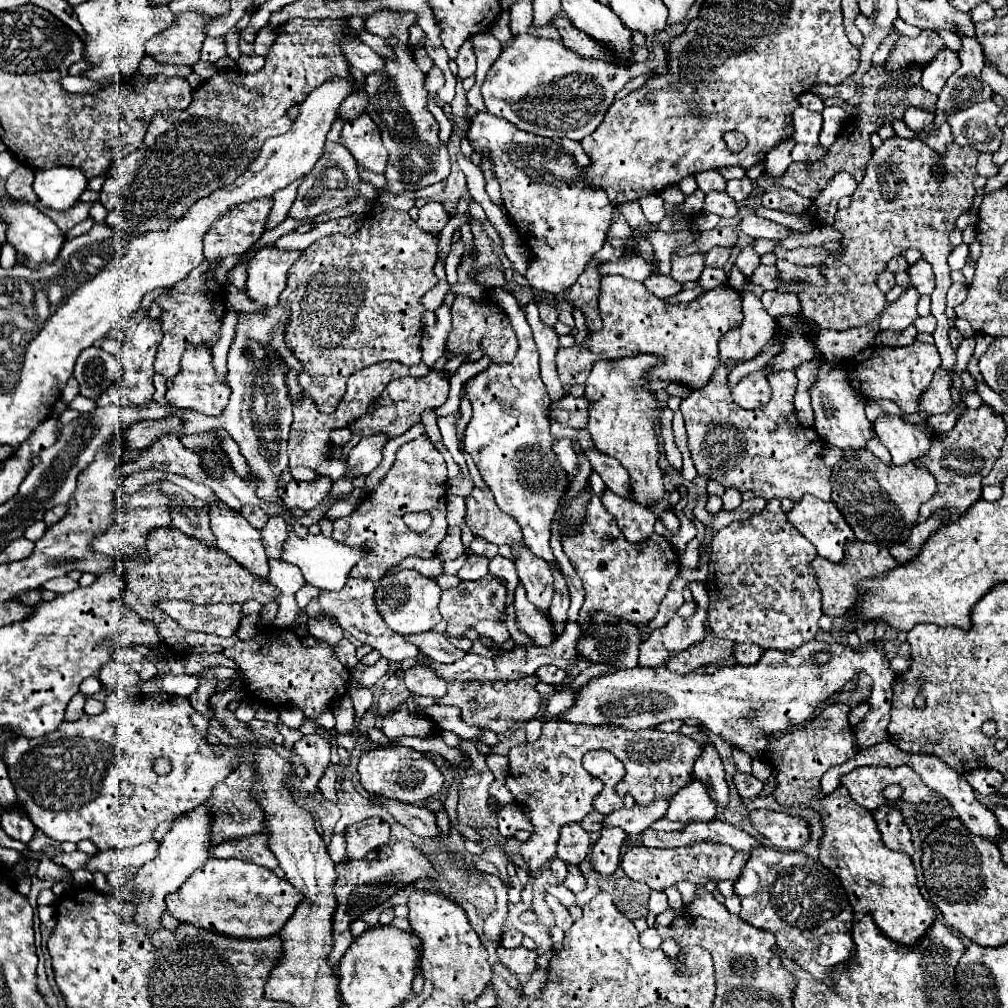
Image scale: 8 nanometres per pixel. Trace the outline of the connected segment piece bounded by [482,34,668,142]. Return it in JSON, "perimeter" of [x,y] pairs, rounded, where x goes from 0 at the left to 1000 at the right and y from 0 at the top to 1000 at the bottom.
{"perimeter":[[[516,34],[508,42],[500,44],[478,83],[478,95],[486,113],[508,121],[514,129],[532,135],[565,137],[575,141],[595,125],[611,91],[617,89],[623,79],[641,71],[662,73],[659,46],[649,42],[647,47],[649,60],[629,63],[627,71],[615,71],[615,67],[607,67],[607,63],[599,60],[569,54],[558,46],[558,42]]]}

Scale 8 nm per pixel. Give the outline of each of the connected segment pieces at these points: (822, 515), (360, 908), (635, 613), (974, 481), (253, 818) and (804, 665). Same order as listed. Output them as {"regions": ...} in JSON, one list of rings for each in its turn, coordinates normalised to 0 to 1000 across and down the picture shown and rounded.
{"regions":[[[[800,490],[794,498],[788,500],[788,504],[786,504],[784,510],[782,510],[782,516],[786,518],[786,522],[788,522],[798,534],[802,534],[802,536],[808,540],[810,548],[812,548],[815,554],[823,556],[823,558],[833,558],[835,552],[837,552],[837,542],[839,542],[841,538],[847,538],[847,536],[849,536],[845,524],[843,524],[841,518],[837,516],[837,512],[835,512],[833,506],[829,504],[829,500],[825,500],[825,496],[823,496],[823,498],[817,498],[817,496],[810,494],[810,492]]],[[[405,833],[383,837],[367,845],[361,853],[341,853],[333,857],[333,865],[335,865],[335,875],[331,879],[331,885],[333,885],[335,901],[331,907],[331,940],[327,944],[327,956],[331,960],[335,958],[337,948],[341,948],[341,944],[351,933],[351,929],[347,927],[347,917],[351,913],[355,913],[361,905],[387,893],[397,881],[411,879],[415,873],[421,873],[421,871],[435,873],[435,867],[429,861],[429,855],[417,845],[415,839],[411,839]]],[[[585,488],[579,528],[575,528],[575,532],[559,533],[557,540],[565,558],[571,560],[571,569],[581,585],[581,597],[573,615],[573,621],[579,627],[583,625],[583,607],[587,605],[621,613],[631,621],[641,621],[649,615],[653,601],[675,563],[673,550],[667,546],[659,532],[649,530],[641,540],[623,538],[617,532],[609,512],[601,508],[597,496],[589,488]]],[[[974,401],[968,407],[958,407],[942,429],[927,431],[925,448],[921,448],[921,452],[917,452],[909,460],[919,464],[929,474],[931,488],[913,504],[913,512],[923,514],[929,506],[938,504],[944,510],[944,516],[950,516],[972,494],[974,490],[972,478],[984,466],[988,454],[992,452],[996,435],[998,435],[996,413],[988,411],[980,401]]],[[[240,756],[226,768],[224,774],[214,778],[208,792],[202,796],[210,808],[210,821],[208,821],[210,839],[226,835],[226,833],[234,833],[238,829],[258,827],[262,823],[262,808],[258,806],[254,794],[250,792],[250,774],[252,772],[254,772],[254,768],[250,768],[250,758]]],[[[806,635],[786,647],[762,645],[750,659],[716,661],[708,669],[671,669],[659,661],[633,661],[627,665],[597,669],[593,673],[585,673],[573,685],[569,700],[554,708],[554,712],[581,720],[609,718],[619,724],[639,724],[665,714],[688,712],[704,726],[716,730],[726,742],[738,744],[746,752],[754,752],[764,736],[764,730],[782,726],[802,716],[813,696],[821,694],[855,665],[859,665],[859,669],[867,675],[860,695],[863,705],[849,726],[849,740],[855,744],[881,732],[879,720],[883,716],[885,675],[889,669],[883,665],[875,647],[875,637],[863,637],[857,647],[851,647],[829,637],[821,639]]]]}

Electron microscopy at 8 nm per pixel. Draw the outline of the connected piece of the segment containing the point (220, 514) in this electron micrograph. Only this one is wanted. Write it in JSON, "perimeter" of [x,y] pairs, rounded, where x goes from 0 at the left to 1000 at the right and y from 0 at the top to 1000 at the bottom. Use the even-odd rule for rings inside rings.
{"perimeter":[[[222,498],[208,502],[208,518],[216,544],[252,571],[266,575],[266,554],[256,526],[250,524],[238,508],[228,506]]]}

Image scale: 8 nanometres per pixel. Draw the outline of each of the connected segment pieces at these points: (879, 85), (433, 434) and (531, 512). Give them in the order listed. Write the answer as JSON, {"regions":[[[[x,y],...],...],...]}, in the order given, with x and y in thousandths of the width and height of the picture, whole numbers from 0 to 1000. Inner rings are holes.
{"regions":[[[[877,63],[863,67],[857,77],[855,77],[855,95],[851,101],[851,109],[853,113],[841,123],[837,129],[833,131],[831,139],[821,147],[821,151],[808,163],[796,163],[796,161],[786,161],[780,169],[778,175],[774,175],[772,179],[760,177],[760,173],[756,173],[752,177],[754,185],[778,185],[784,187],[788,190],[792,190],[796,196],[808,198],[812,196],[812,192],[817,188],[817,185],[821,183],[821,179],[825,179],[831,171],[841,171],[845,173],[845,177],[853,183],[857,171],[859,171],[859,163],[865,157],[865,143],[863,143],[863,135],[869,132],[875,124],[884,124],[887,119],[897,119],[897,109],[907,105],[907,107],[915,107],[919,111],[929,109],[929,99],[931,95],[925,95],[923,91],[917,91],[913,87],[913,71],[915,67],[901,67],[901,71],[877,71]]],[[[431,407],[421,409],[421,411],[419,411],[419,415],[417,415],[417,419],[421,421],[421,425],[423,425],[423,429],[425,430],[426,436],[429,439],[431,439],[431,438],[438,438],[434,421],[433,409],[431,409]]],[[[488,286],[486,294],[504,312],[516,345],[508,361],[486,361],[480,369],[460,379],[460,389],[470,405],[470,413],[462,425],[460,442],[474,462],[488,492],[492,494],[494,504],[512,514],[516,520],[520,540],[526,544],[526,548],[554,563],[554,558],[544,540],[546,520],[556,502],[554,494],[560,490],[563,476],[562,468],[552,460],[552,450],[548,448],[548,440],[552,437],[546,431],[546,419],[542,413],[546,397],[540,389],[536,369],[532,369],[534,349],[528,327],[512,296],[498,286]]]]}

